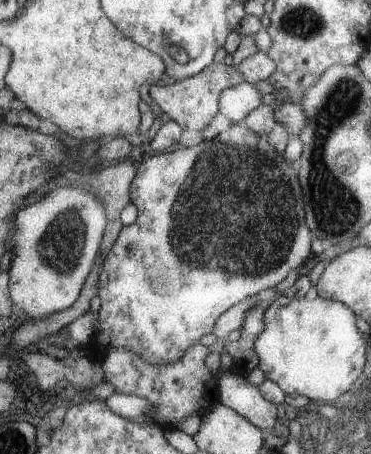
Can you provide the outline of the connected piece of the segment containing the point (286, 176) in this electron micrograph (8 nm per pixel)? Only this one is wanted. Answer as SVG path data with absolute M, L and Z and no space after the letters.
M233 124L215 137L201 141L192 147L182 147L179 150L141 161L129 185L129 201L135 206L137 217L133 223L121 227L109 252L101 262L96 282L96 292L100 298L100 307L97 311L98 331L96 336L91 339L91 356L87 350L83 350L83 355L100 364L111 349L121 347L123 350L133 351L144 361L153 364L172 363L174 360L180 359L187 348L197 344L200 336L211 333L216 320L228 308L241 302L245 297L274 287L287 276L289 271L299 269L311 256L310 242L314 236L303 224L303 194L300 191L299 178L297 178L295 168L296 164L285 163L283 154L278 153L267 142L267 139L257 137L256 134L251 135L250 130L240 124Z

